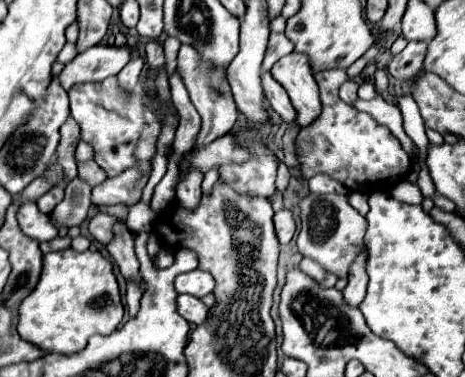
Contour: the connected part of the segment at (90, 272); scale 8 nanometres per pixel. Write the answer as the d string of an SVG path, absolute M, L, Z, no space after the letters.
M65 249L65 251L53 251L43 255L43 273L33 289L33 295L23 299L19 307L19 325L17 331L19 335L41 347L43 351L49 353L77 353L87 345L87 339L95 333L99 335L109 335L117 329L117 325L123 319L123 305L121 305L121 295L119 295L119 285L113 275L113 265L99 253L99 251L75 251L75 249Z

